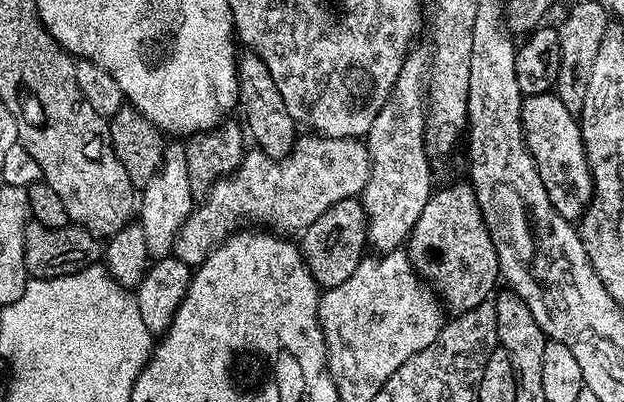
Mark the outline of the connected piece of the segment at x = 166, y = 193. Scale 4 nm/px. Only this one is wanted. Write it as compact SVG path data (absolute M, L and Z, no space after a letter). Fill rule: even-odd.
M166 142L160 171L155 177L151 177L151 181L139 195L139 208L141 207L139 222L149 254L153 257L165 257L172 252L179 229L185 224L195 206L191 181L187 177L185 143L177 142L179 143Z

